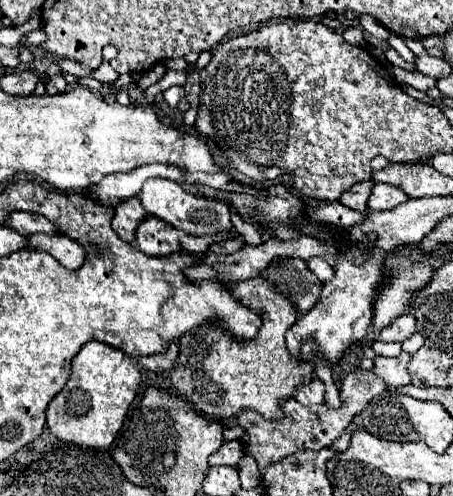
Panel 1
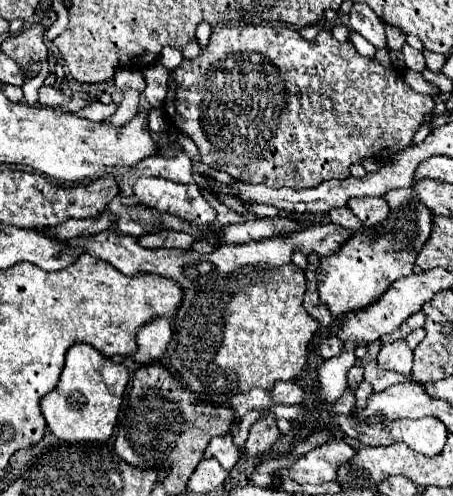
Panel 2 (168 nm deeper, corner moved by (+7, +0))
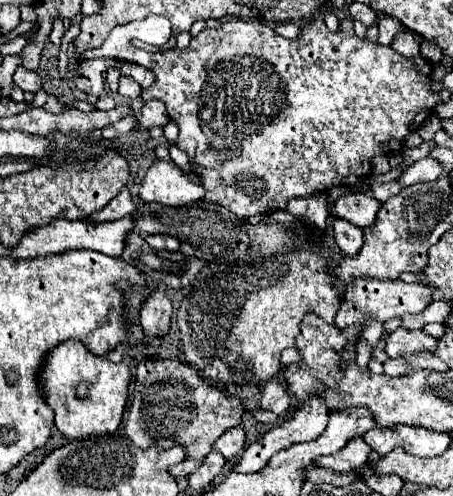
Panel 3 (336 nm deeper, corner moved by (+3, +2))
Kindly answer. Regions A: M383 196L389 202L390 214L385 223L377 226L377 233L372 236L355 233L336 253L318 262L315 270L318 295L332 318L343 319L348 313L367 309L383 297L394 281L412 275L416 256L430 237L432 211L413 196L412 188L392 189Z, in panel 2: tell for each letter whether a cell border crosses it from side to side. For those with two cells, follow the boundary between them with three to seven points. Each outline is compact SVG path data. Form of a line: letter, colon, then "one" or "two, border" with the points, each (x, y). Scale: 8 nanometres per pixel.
A: one

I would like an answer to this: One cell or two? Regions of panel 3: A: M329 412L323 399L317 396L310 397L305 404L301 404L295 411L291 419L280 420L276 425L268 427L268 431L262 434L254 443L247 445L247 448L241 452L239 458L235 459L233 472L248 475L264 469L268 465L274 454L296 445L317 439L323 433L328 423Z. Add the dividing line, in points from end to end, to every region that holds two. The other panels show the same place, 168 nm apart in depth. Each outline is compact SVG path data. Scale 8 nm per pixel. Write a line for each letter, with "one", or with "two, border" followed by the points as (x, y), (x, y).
A: one

